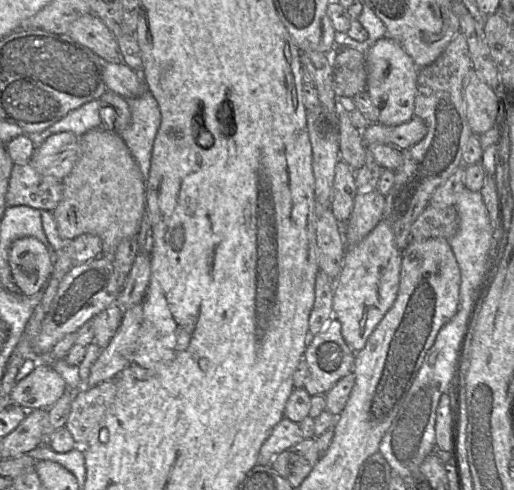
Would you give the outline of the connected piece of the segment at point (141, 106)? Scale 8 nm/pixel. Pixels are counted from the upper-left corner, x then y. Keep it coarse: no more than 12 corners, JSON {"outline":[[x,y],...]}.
{"outline":[[149,90],[127,100],[121,133],[147,181],[161,123]]}

